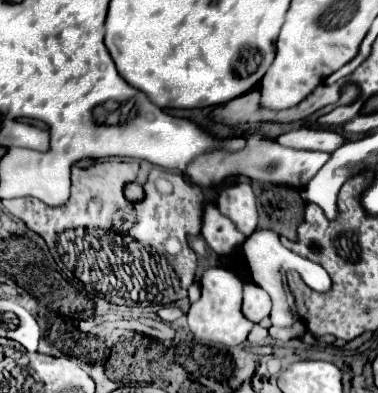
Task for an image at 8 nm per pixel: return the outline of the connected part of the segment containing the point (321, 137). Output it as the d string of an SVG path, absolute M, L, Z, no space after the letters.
M290 130L282 136L278 136L278 142L288 148L296 150L320 150L320 152L334 152L344 144L344 136L336 134L332 130Z

